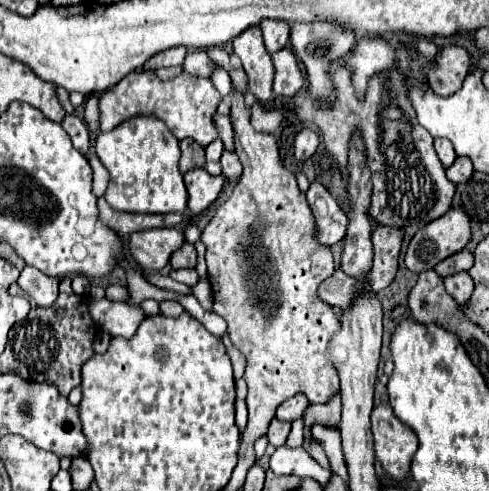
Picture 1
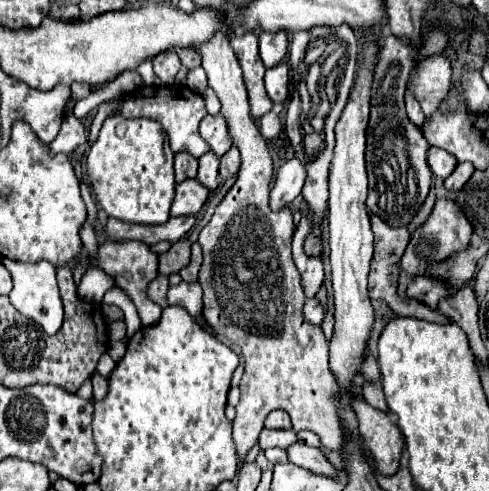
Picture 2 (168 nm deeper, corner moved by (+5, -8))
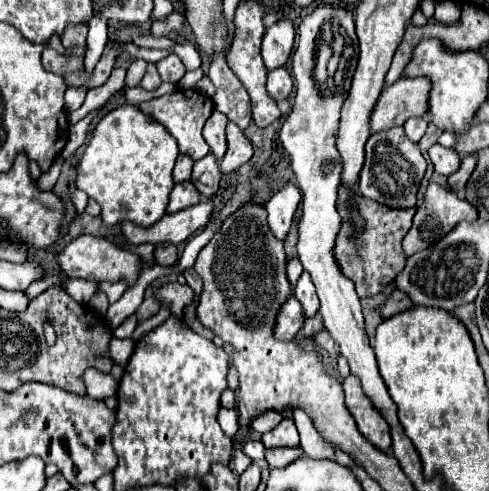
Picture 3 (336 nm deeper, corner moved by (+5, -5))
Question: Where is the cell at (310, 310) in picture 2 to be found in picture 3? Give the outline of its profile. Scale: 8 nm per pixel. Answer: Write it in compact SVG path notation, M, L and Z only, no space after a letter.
M290 297L280 309L280 315L276 319L276 337L282 341L290 341L296 337L302 325L304 325L304 309L300 309L300 301L296 301L296 297Z

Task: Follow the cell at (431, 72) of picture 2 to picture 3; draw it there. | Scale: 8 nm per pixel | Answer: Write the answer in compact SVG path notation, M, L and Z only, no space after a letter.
M402 75L394 85L384 87L374 111L372 133L392 125L404 125L408 117L428 117L428 93L432 81L428 77Z

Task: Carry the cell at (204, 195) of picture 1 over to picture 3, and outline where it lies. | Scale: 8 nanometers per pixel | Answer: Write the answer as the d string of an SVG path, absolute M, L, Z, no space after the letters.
M190 181L178 183L178 185L174 185L174 189L170 193L168 213L176 213L176 211L182 211L186 207L192 207L198 201L200 201L200 193L198 193L198 189Z

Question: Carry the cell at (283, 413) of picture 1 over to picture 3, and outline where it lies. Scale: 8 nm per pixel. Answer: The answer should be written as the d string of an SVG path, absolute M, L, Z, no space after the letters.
M268 411L268 413L260 415L258 419L254 419L252 429L258 431L258 433L266 433L268 429L274 429L282 419L284 419L284 417L282 417L280 411Z

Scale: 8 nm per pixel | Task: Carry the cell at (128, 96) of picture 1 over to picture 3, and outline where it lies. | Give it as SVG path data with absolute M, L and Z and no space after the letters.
M176 89L176 91L168 93L168 95L144 101L138 107L140 107L142 113L154 117L158 123L162 123L168 129L168 133L176 139L180 153L190 155L194 161L208 155L210 149L208 149L208 145L206 145L206 141L202 137L202 127L204 127L206 119L210 117L210 113L214 111L214 103L212 103L210 97L202 95L196 89Z

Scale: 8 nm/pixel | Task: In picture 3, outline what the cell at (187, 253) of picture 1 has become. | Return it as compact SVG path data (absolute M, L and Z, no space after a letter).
M160 243L160 245L156 245L154 259L156 259L158 265L174 265L178 261L176 245L172 245L172 243Z

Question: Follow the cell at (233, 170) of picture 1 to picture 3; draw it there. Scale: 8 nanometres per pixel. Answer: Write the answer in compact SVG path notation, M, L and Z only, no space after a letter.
M228 123L226 137L228 137L228 151L226 151L224 159L220 161L220 171L232 173L252 157L252 145L246 139L246 135L242 133L242 129L234 123Z

